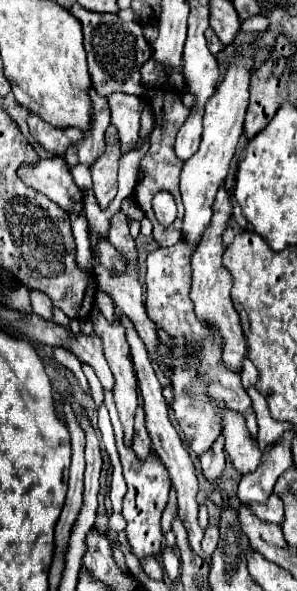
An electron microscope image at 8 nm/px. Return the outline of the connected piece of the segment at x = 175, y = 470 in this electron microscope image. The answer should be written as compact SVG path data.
M121 317L121 323L123 327L127 329L127 341L129 341L129 347L131 347L131 359L133 359L133 365L135 365L135 373L137 373L137 381L139 381L139 389L141 389L141 395L143 395L143 409L145 409L145 423L147 423L147 433L151 437L151 447L153 451L159 453L159 457L163 459L163 463L167 465L169 473L171 473L171 479L173 479L173 487L177 491L177 501L179 501L179 517L183 519L185 527L187 527L187 533L189 533L189 543L193 547L193 551L205 559L207 563L211 563L207 559L207 555L203 555L203 549L201 549L201 539L203 539L203 529L199 527L199 521L197 521L197 477L195 477L195 467L191 463L191 457L189 457L189 451L187 447L181 443L175 427L171 425L169 421L169 405L165 401L165 397L161 395L161 383L157 381L155 377L155 371L151 367L151 361L147 357L147 349L143 347L143 341L139 339L133 323L127 319L127 317Z

